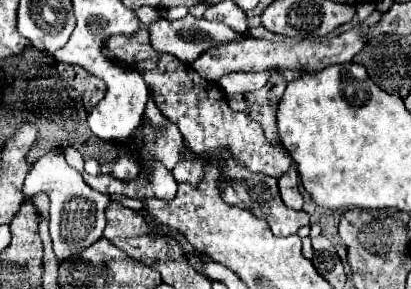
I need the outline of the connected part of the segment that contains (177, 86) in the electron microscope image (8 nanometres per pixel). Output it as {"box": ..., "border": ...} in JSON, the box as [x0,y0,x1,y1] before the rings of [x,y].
{"box":[104,27,292,179],"border":[[[140,27],[132,35],[110,37],[104,45],[104,53],[108,57],[116,57],[120,63],[136,65],[142,71],[148,87],[152,89],[158,109],[164,117],[178,125],[182,137],[194,153],[208,153],[212,159],[220,159],[222,153],[228,151],[232,153],[232,159],[248,171],[264,173],[276,179],[282,177],[286,169],[290,169],[292,157],[284,147],[268,141],[262,127],[246,113],[232,111],[218,85],[204,81],[196,71],[190,69],[190,65],[184,65],[178,57],[156,51],[150,45],[148,29]]]}

